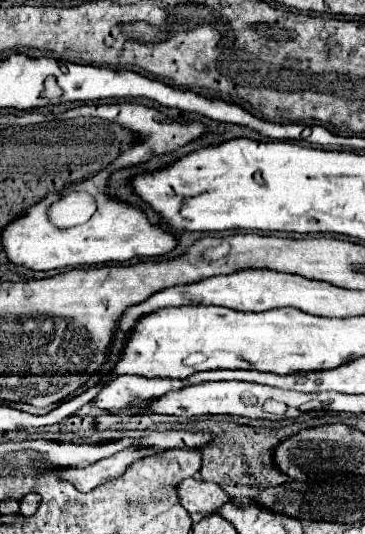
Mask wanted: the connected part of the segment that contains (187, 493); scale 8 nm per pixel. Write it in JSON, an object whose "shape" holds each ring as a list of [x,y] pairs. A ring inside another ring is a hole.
{"shape":[[[185,479],[179,487],[177,487],[181,505],[189,511],[189,513],[201,513],[201,515],[209,515],[221,509],[221,505],[229,503],[231,497],[217,485],[217,483],[205,483],[201,479]]]}

